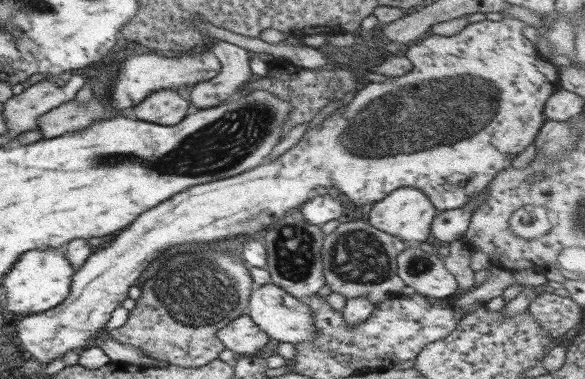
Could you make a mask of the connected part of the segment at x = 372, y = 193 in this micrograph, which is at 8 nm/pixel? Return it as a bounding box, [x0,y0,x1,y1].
[16,17,558,363]

